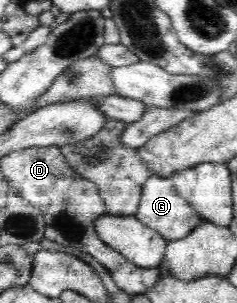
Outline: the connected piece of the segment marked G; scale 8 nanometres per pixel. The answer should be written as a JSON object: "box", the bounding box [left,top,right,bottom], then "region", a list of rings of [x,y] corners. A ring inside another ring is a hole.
{"box":[135,176,205,241],"region":[[[152,176],[146,180],[135,217],[168,241],[187,238],[196,231],[199,224],[205,222],[190,203],[176,191],[170,177],[163,178],[162,176]]]}

